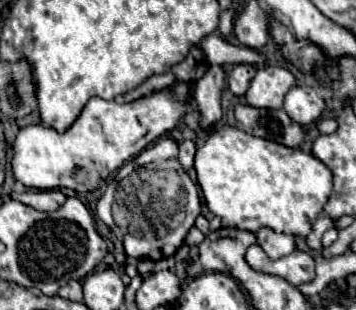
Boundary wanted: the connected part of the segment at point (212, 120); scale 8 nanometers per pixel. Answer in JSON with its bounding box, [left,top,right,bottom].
[195,66,225,130]

